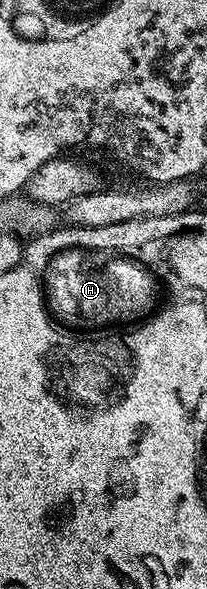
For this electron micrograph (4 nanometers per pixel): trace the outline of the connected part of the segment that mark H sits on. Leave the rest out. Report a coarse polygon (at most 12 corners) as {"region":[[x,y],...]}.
{"region":[[64,250],[41,275],[46,309],[70,328],[154,309],[148,267]]}

